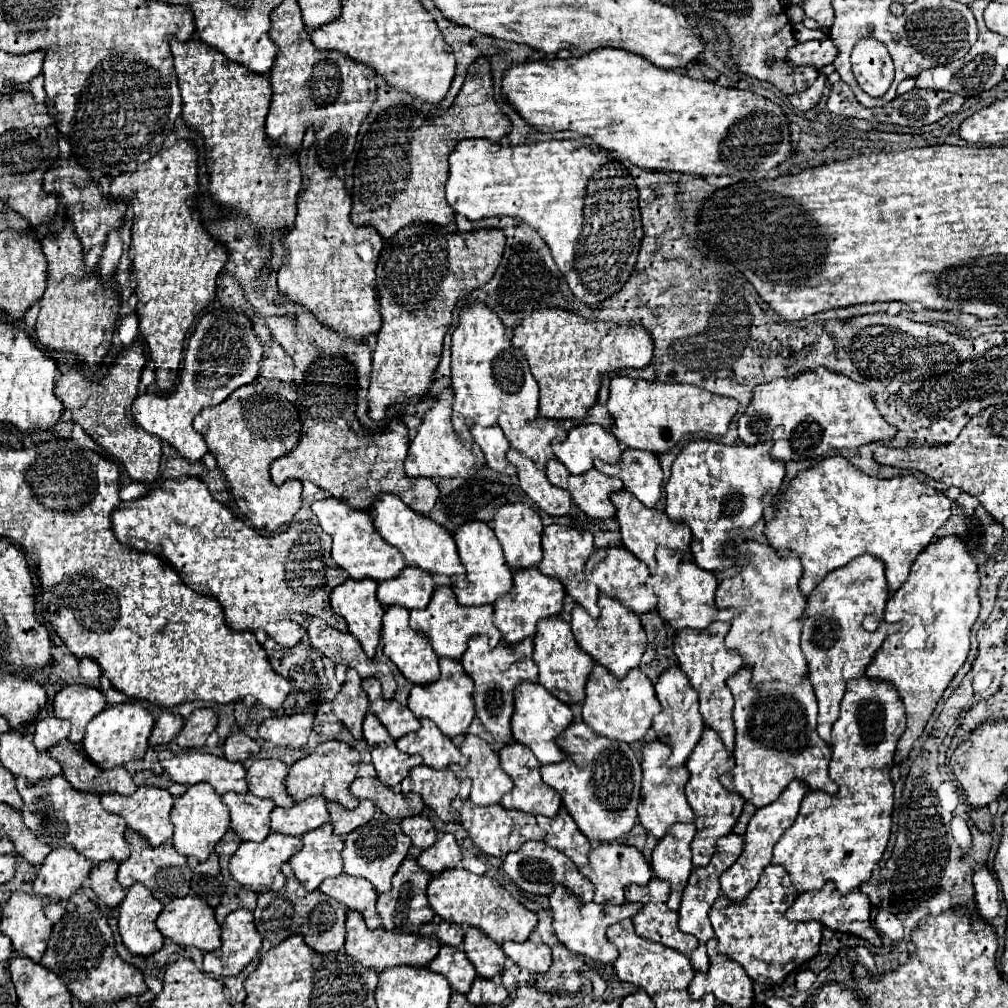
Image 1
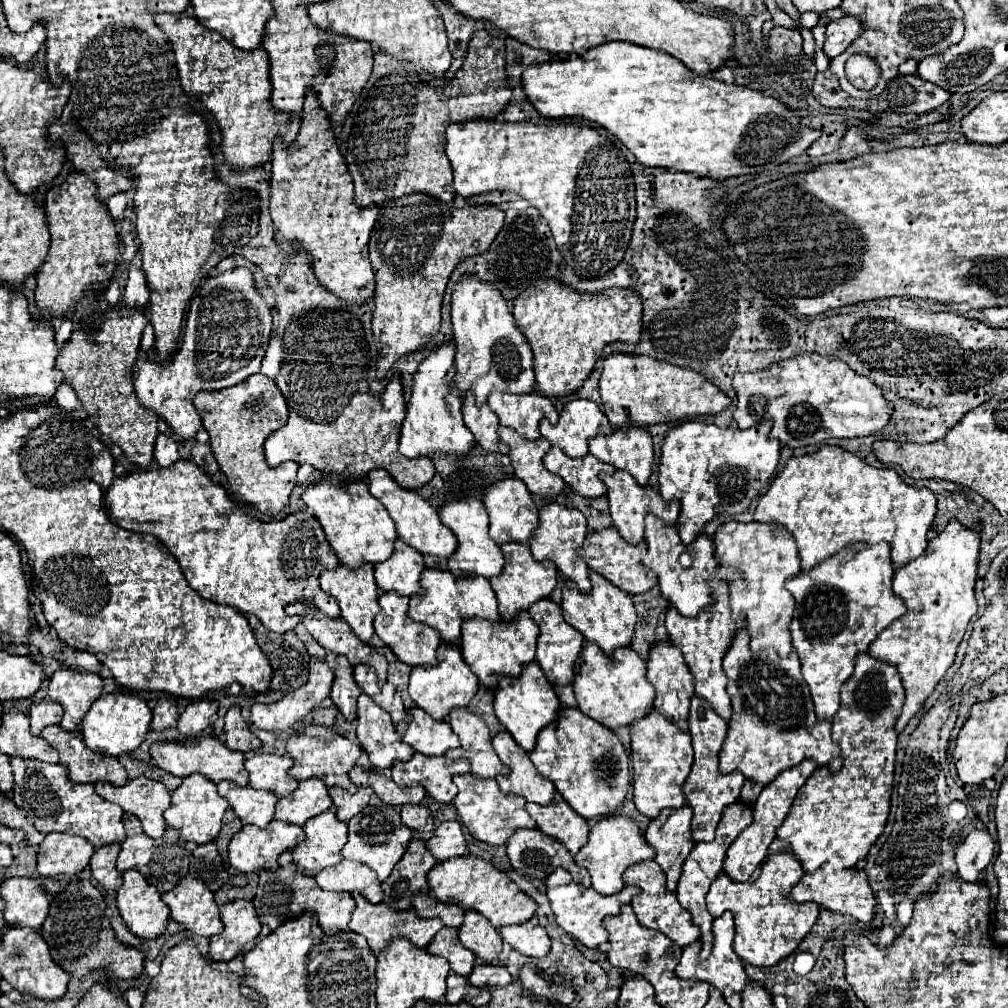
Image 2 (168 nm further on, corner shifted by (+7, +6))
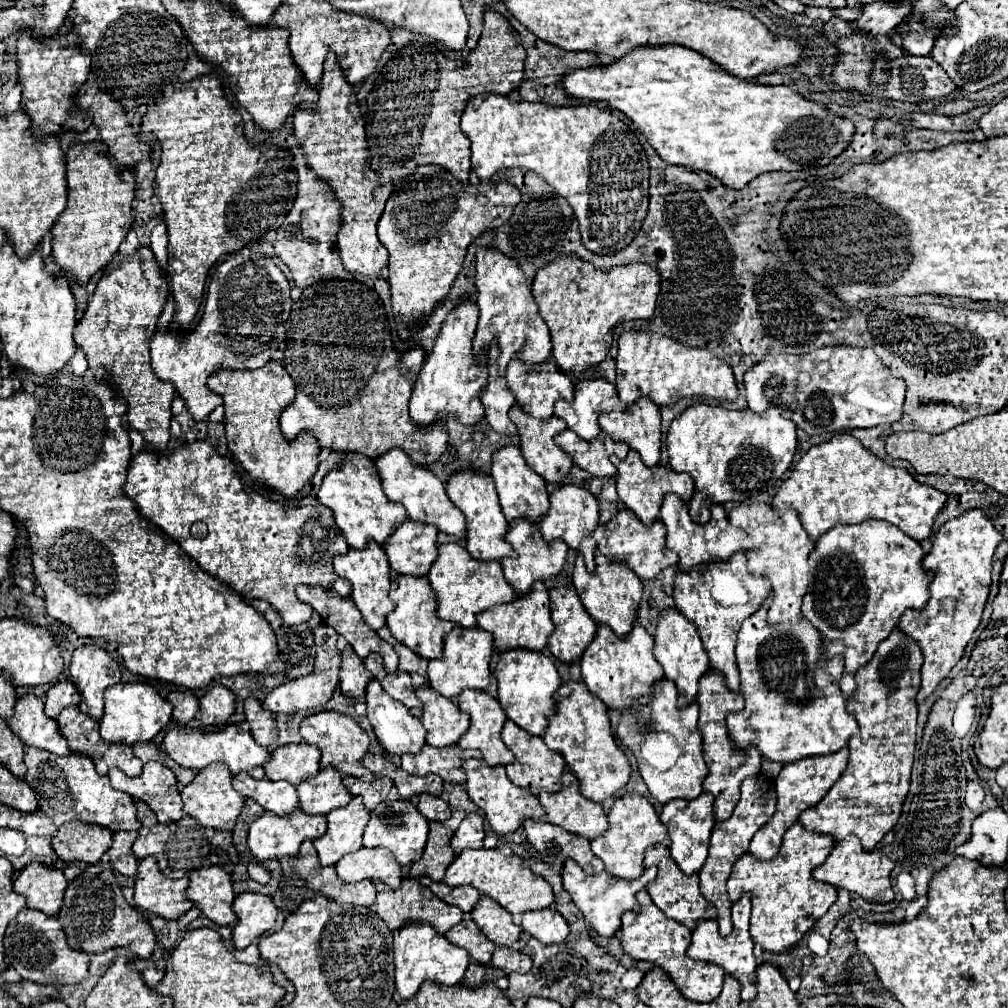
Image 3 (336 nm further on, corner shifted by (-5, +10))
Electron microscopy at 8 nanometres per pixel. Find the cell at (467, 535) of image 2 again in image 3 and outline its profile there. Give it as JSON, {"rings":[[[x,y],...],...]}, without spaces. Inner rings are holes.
{"rings":[[[464,469],[464,473],[456,473],[456,477],[448,477],[446,493],[466,517],[466,549],[474,559],[500,561],[504,557],[514,557],[514,549],[510,547],[510,543],[506,543],[508,521],[504,521],[498,495],[494,489],[494,481],[490,475],[476,473],[474,469]]]}

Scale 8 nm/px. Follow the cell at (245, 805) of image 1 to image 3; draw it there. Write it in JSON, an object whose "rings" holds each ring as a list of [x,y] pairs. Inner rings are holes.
{"rings":[[[238,773],[234,775],[232,785],[244,797],[254,799],[266,811],[272,811],[276,815],[288,815],[300,805],[296,787],[288,781],[270,781],[270,779],[256,781],[248,773]]]}

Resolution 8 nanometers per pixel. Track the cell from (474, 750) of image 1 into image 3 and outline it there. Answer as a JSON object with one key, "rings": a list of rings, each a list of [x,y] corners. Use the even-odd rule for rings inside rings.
{"rings":[[[464,689],[464,693],[458,697],[458,707],[470,713],[470,727],[458,745],[462,749],[480,749],[488,765],[508,765],[514,755],[500,739],[500,731],[506,723],[506,713],[502,711],[498,699],[486,691],[472,693],[472,689]]]}

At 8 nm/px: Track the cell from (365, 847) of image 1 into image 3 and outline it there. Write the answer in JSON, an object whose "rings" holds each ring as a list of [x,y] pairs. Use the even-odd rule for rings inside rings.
{"rings":[[[408,799],[384,801],[374,811],[364,829],[364,847],[386,847],[396,855],[400,865],[414,863],[422,857],[428,839],[428,821],[422,817],[418,807]]]}

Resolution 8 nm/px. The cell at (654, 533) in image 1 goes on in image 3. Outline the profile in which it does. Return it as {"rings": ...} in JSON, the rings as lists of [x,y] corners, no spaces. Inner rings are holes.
{"rings":[[[630,451],[626,455],[626,459],[612,457],[612,463],[618,467],[616,483],[618,483],[618,495],[620,495],[620,499],[646,525],[650,525],[650,523],[654,523],[658,519],[658,511],[660,511],[660,505],[662,505],[662,499],[664,499],[666,493],[676,493],[684,501],[688,501],[692,497],[692,493],[694,493],[694,481],[692,481],[692,477],[688,473],[676,473],[676,471],[666,469],[662,465],[646,467],[636,451]]]}

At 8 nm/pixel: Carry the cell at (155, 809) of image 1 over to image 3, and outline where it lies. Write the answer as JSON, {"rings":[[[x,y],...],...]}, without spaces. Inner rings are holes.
{"rings":[[[148,761],[138,777],[128,777],[120,769],[112,767],[108,771],[110,783],[114,789],[130,793],[134,799],[140,799],[152,807],[158,821],[170,825],[182,819],[182,799],[174,773],[158,761]]]}

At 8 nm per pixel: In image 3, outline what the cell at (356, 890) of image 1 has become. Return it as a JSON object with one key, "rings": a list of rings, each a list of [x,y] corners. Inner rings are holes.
{"rings":[[[360,849],[356,853],[350,853],[342,857],[336,863],[336,871],[340,879],[348,883],[356,883],[362,879],[380,879],[388,887],[398,889],[402,881],[402,871],[398,861],[388,853],[388,849]]]}

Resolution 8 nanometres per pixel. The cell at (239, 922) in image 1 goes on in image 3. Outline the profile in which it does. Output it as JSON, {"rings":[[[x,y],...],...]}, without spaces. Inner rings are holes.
{"rings":[[[242,893],[234,899],[234,913],[238,921],[232,929],[232,943],[236,949],[248,947],[256,937],[274,929],[278,909],[268,895]]]}

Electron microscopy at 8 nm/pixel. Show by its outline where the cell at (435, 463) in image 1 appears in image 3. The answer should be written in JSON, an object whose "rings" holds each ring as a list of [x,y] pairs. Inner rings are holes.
{"rings":[[[468,297],[460,299],[448,313],[442,329],[436,337],[432,353],[426,357],[422,371],[414,383],[410,397],[410,417],[418,425],[430,425],[438,419],[456,413],[460,423],[474,425],[484,417],[484,407],[480,401],[480,389],[488,381],[488,355],[486,351],[476,355],[472,349],[472,339],[476,333],[478,309]]]}

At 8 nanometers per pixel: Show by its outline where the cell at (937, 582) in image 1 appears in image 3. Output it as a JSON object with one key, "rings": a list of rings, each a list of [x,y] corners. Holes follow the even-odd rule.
{"rings":[[[982,509],[964,511],[960,517],[946,521],[944,527],[934,535],[932,551],[922,563],[926,571],[936,573],[934,581],[930,583],[932,595],[922,609],[904,611],[898,623],[900,631],[910,635],[924,653],[922,687],[916,697],[918,703],[922,703],[960,661],[966,643],[978,629],[992,583],[992,555],[1000,541],[1002,535],[994,529],[992,521],[988,521]]]}

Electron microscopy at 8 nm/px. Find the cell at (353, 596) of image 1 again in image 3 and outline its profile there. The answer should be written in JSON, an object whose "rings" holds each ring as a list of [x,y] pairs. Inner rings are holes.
{"rings":[[[368,541],[368,545],[364,549],[350,549],[346,555],[336,555],[334,557],[334,571],[340,577],[346,577],[354,591],[352,591],[352,599],[356,603],[356,607],[360,609],[364,621],[378,631],[380,627],[386,625],[386,617],[388,613],[394,609],[394,603],[388,599],[388,589],[390,589],[390,565],[386,559],[386,553],[380,545],[376,545],[376,541]]]}

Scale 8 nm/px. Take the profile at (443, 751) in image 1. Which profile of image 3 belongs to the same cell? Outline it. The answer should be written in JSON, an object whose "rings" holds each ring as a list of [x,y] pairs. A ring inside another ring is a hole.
{"rings":[[[430,687],[416,689],[416,697],[422,701],[422,725],[428,731],[426,743],[434,747],[458,743],[470,725],[468,713],[460,711],[454,701],[440,697],[440,693]]]}

